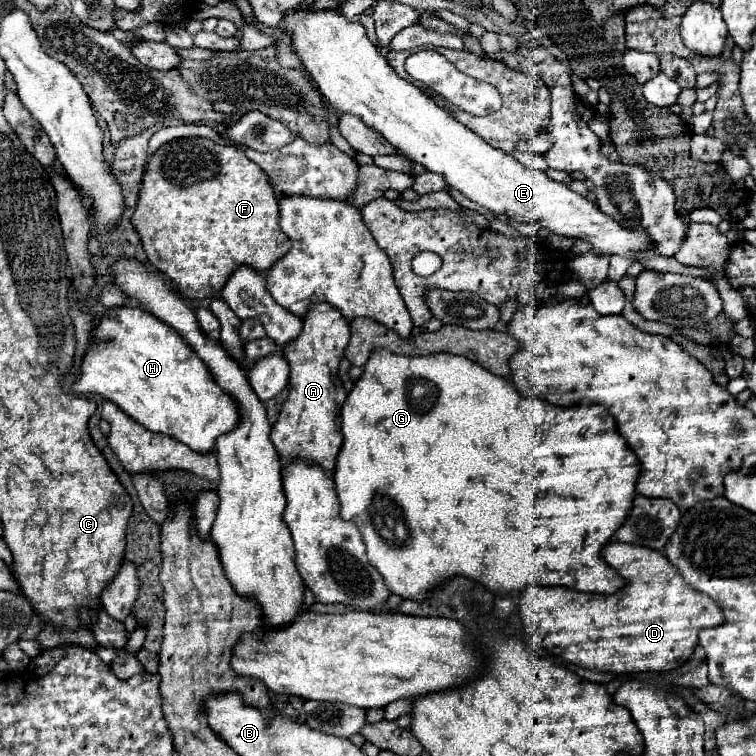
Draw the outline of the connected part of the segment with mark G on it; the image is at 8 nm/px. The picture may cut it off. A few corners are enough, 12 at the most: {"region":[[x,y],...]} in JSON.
{"region":[[374,350],[334,486],[392,594],[610,594],[638,458],[456,354]]}

